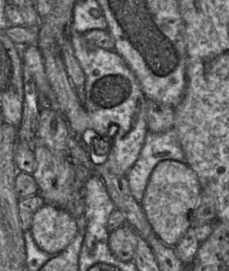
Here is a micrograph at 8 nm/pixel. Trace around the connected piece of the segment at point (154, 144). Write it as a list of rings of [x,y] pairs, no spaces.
[[[174,127],[163,133],[147,132],[138,159],[125,175],[137,202],[142,202],[154,167],[164,160],[186,161]]]

